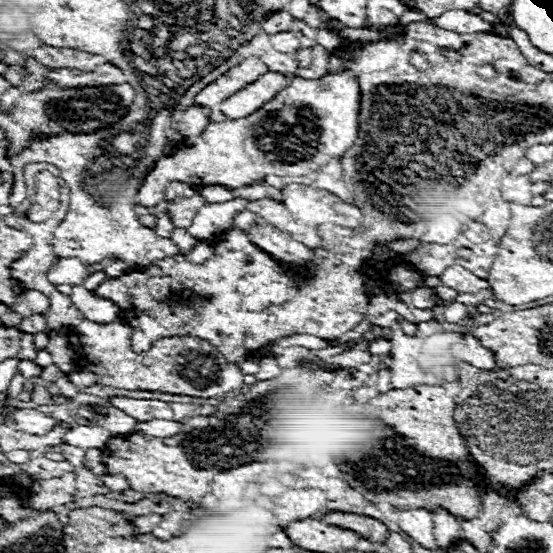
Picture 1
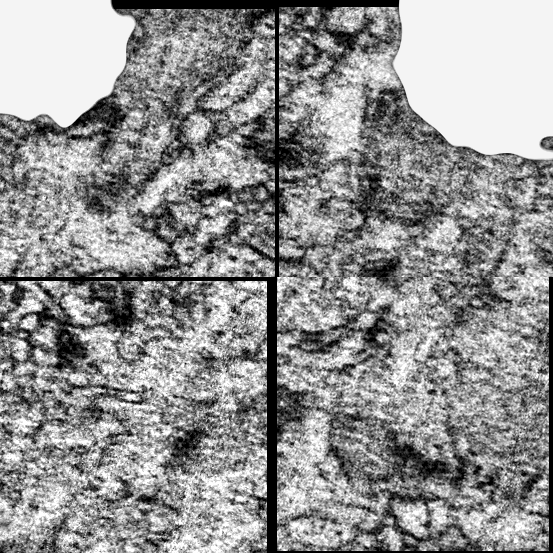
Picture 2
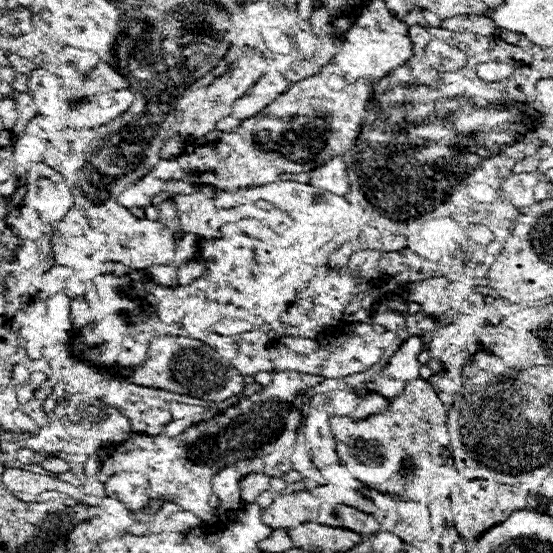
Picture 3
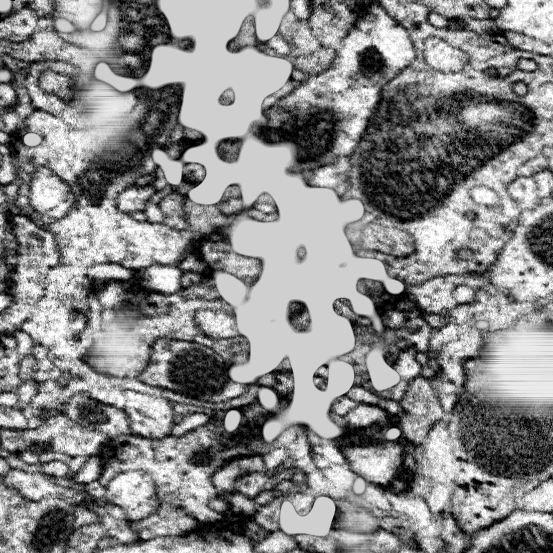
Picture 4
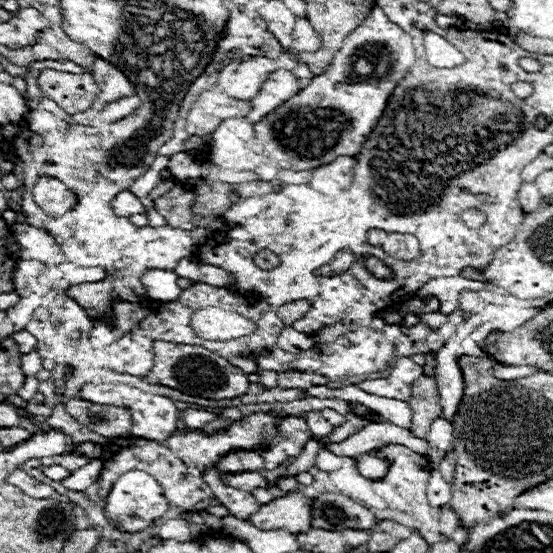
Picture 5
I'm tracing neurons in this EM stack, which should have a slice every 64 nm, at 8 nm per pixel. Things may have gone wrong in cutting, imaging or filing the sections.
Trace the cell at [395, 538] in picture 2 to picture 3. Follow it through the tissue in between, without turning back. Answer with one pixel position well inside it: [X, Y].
[383, 541]

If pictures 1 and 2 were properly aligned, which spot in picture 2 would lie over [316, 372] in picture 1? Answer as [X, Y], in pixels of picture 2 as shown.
[311, 370]

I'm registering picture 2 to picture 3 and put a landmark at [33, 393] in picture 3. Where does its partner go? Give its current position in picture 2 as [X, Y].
[23, 397]

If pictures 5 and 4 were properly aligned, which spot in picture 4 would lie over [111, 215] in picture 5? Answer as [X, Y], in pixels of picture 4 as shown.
[111, 215]

